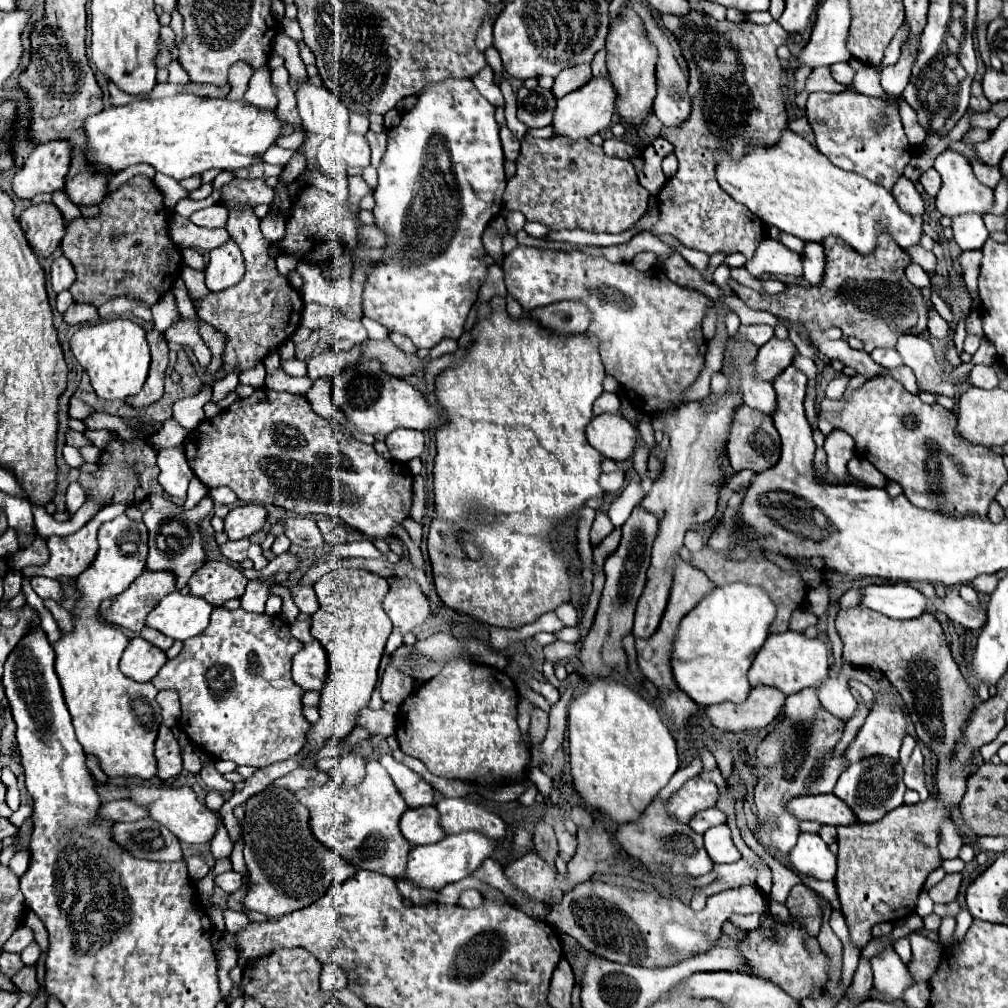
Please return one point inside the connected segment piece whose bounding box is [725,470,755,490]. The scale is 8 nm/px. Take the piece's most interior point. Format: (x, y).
(742, 479)

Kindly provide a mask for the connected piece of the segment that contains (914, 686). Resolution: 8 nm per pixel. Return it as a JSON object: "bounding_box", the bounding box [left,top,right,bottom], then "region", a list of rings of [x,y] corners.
{"bounding_box":[835,606,973,760],"region":[[[855,606],[855,608],[845,608],[837,614],[835,628],[843,640],[843,658],[855,668],[867,668],[871,664],[879,666],[879,670],[897,688],[903,702],[907,704],[919,740],[927,748],[931,748],[931,752],[935,752],[937,760],[947,758],[963,736],[963,728],[967,722],[967,696],[973,696],[973,688],[961,676],[959,666],[955,664],[951,650],[945,642],[941,624],[933,618],[933,614],[925,612],[921,618],[915,620],[893,620],[865,606]]]}

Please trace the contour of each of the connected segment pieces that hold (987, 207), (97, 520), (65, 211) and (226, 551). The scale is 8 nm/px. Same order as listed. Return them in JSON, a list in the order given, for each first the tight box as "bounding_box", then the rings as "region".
[{"bounding_box":[935,150,995,218],"region":[[[945,150],[937,156],[937,162],[935,162],[935,168],[937,172],[941,174],[943,178],[943,186],[937,194],[937,210],[943,214],[943,216],[949,216],[949,218],[955,218],[955,216],[961,216],[961,214],[969,214],[969,212],[977,212],[981,216],[989,214],[993,204],[995,204],[995,196],[993,196],[993,190],[989,186],[983,186],[981,182],[977,182],[969,162],[965,156],[953,152],[953,150]]]},{"bounding_box":[21,506,127,579],"region":[[[105,506],[99,516],[91,518],[91,520],[89,520],[81,530],[77,530],[75,534],[71,534],[71,536],[51,536],[51,538],[47,540],[47,546],[49,546],[49,550],[51,550],[48,562],[41,567],[25,567],[21,570],[22,575],[29,579],[33,576],[45,576],[56,579],[59,574],[65,574],[65,576],[77,576],[77,574],[81,574],[81,572],[93,562],[93,558],[95,558],[95,554],[97,554],[97,528],[99,528],[105,520],[113,520],[113,518],[121,516],[121,514],[125,512],[125,508],[127,508],[127,506]]]},{"bounding_box":[51,190,81,220],"region":[[[57,190],[57,194],[51,194],[51,196],[53,196],[53,204],[61,210],[65,220],[73,220],[73,218],[81,216],[79,208],[73,206],[73,202],[69,202],[69,198],[65,198],[65,190]]]},{"bounding_box":[219,540,249,562],"region":[[[235,540],[235,542],[227,542],[223,546],[219,546],[219,550],[223,552],[225,558],[229,558],[231,562],[243,562],[247,558],[247,550],[249,550],[249,540]]]}]

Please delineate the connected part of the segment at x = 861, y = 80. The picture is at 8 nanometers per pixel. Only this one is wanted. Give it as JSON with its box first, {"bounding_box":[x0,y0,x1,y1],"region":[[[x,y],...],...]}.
{"bounding_box":[853,66,883,96],"region":[[[863,66],[857,74],[855,74],[855,82],[853,88],[857,92],[863,92],[867,96],[883,96],[881,84],[879,84],[879,74],[881,70],[877,66]]]}

